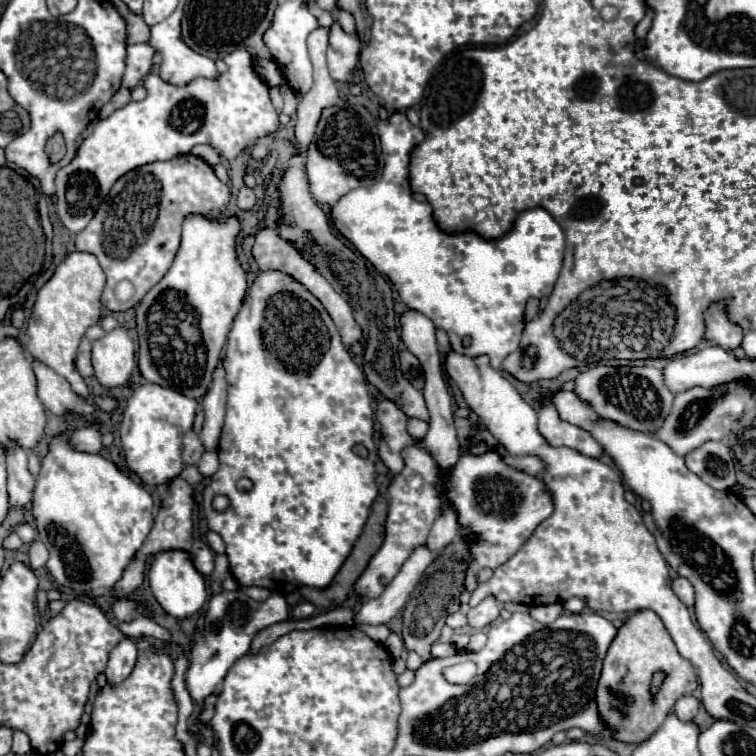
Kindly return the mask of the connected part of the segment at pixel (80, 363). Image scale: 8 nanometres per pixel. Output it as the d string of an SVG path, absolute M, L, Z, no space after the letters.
M84 337L82 343L80 343L80 349L78 349L78 359L76 359L76 367L78 367L78 371L84 379L94 373L92 371L92 361L90 361L90 349L92 349L92 343Z

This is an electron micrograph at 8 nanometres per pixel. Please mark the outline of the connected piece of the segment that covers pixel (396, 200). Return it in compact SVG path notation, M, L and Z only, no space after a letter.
M394 113L390 121L378 121L380 147L386 159L382 179L370 187L358 187L348 191L332 207L332 221L336 229L354 243L354 247L382 273L386 275L400 299L416 311L422 311L438 329L444 329L450 337L450 345L456 353L466 357L488 355L490 365L500 369L502 361L518 349L524 331L524 309L530 297L548 297L562 269L564 255L564 231L556 219L542 207L526 209L518 213L508 233L496 239L486 239L474 231L446 233L432 217L430 203L420 203L412 197L408 183L410 151L422 143L424 131L412 125L404 113Z

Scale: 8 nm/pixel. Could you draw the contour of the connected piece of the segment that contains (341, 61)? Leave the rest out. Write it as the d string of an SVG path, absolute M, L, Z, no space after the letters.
M338 23L330 29L328 43L328 71L334 81L350 83L360 53L360 41L356 35L348 35L340 29Z

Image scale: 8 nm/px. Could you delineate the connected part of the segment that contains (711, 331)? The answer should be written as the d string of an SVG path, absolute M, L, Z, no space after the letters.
M718 301L712 303L706 311L704 311L704 339L716 347L722 347L724 351L734 351L742 345L744 339L744 329L734 323L726 311L728 301Z

